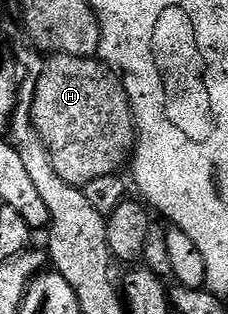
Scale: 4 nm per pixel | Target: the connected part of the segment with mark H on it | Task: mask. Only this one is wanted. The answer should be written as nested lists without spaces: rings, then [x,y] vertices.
[[[64,53],[51,55],[46,58],[41,75],[37,79],[35,87],[35,111],[33,123],[39,128],[39,134],[43,136],[43,142],[47,145],[49,155],[53,159],[53,167],[61,179],[70,185],[84,186],[93,183],[93,179],[101,179],[101,175],[113,175],[122,170],[122,165],[132,160],[137,144],[137,130],[135,127],[135,116],[131,113],[131,104],[127,98],[127,92],[118,73],[110,65],[95,57],[70,57]]]

